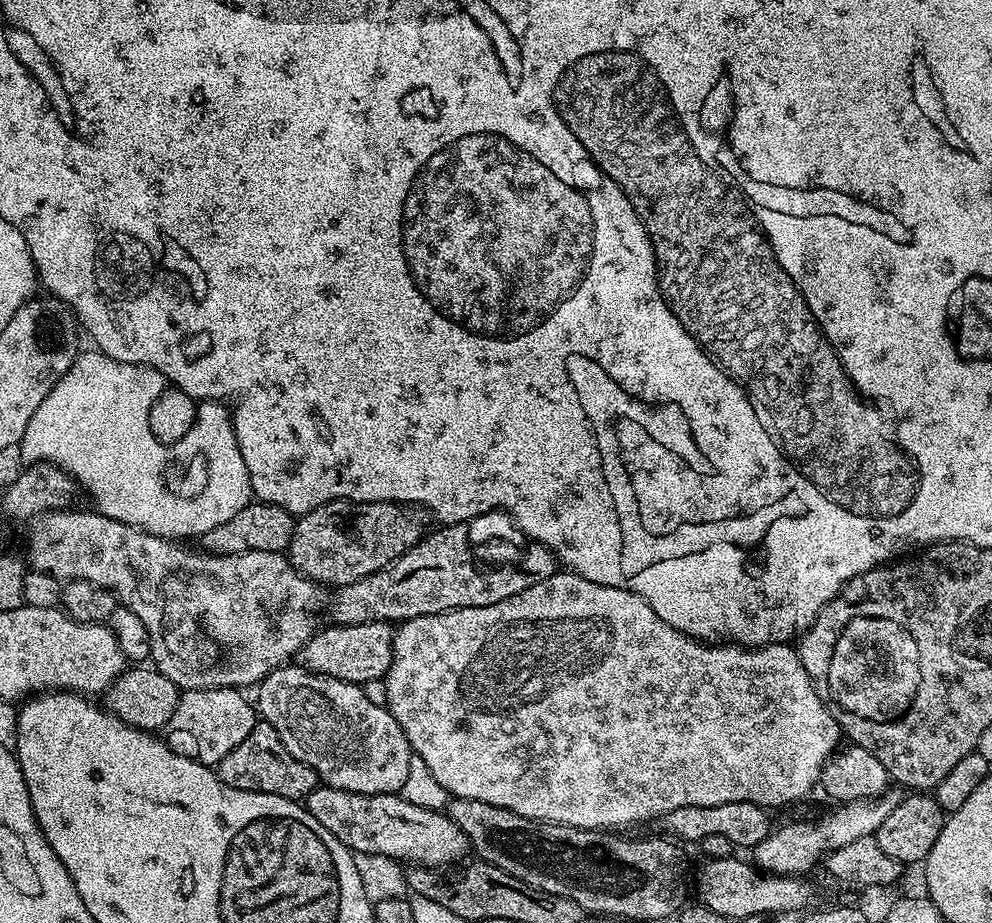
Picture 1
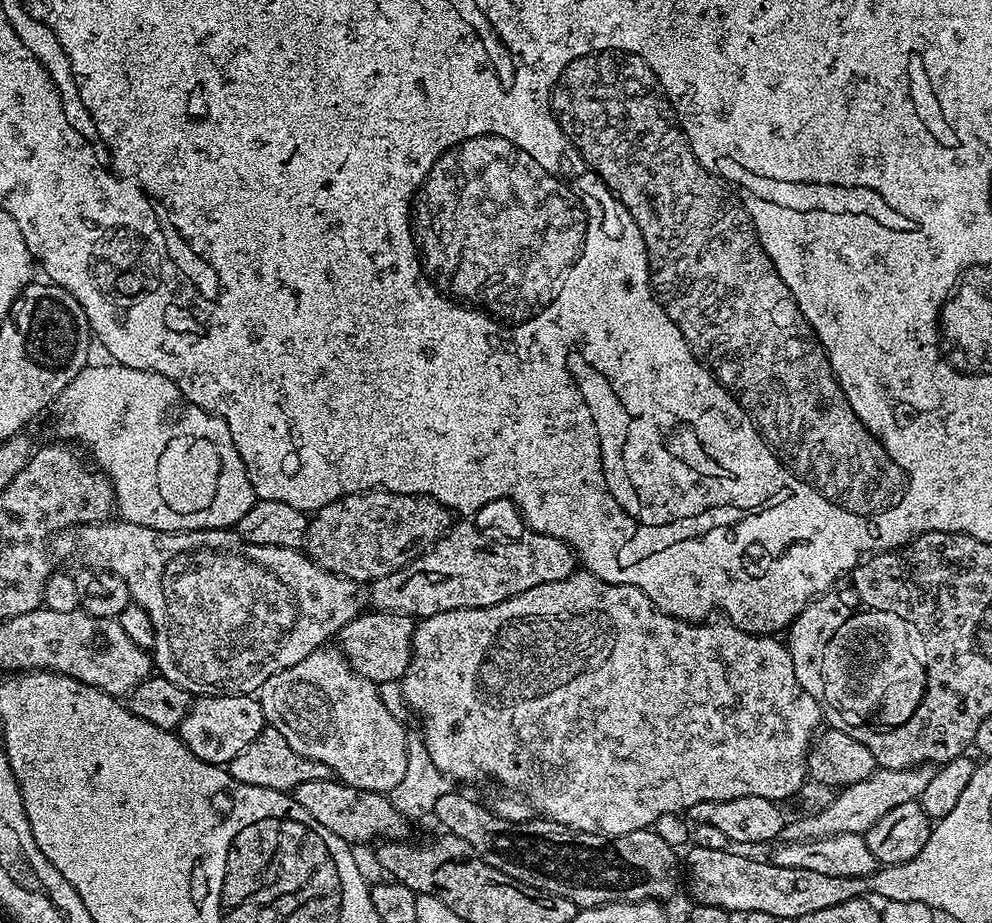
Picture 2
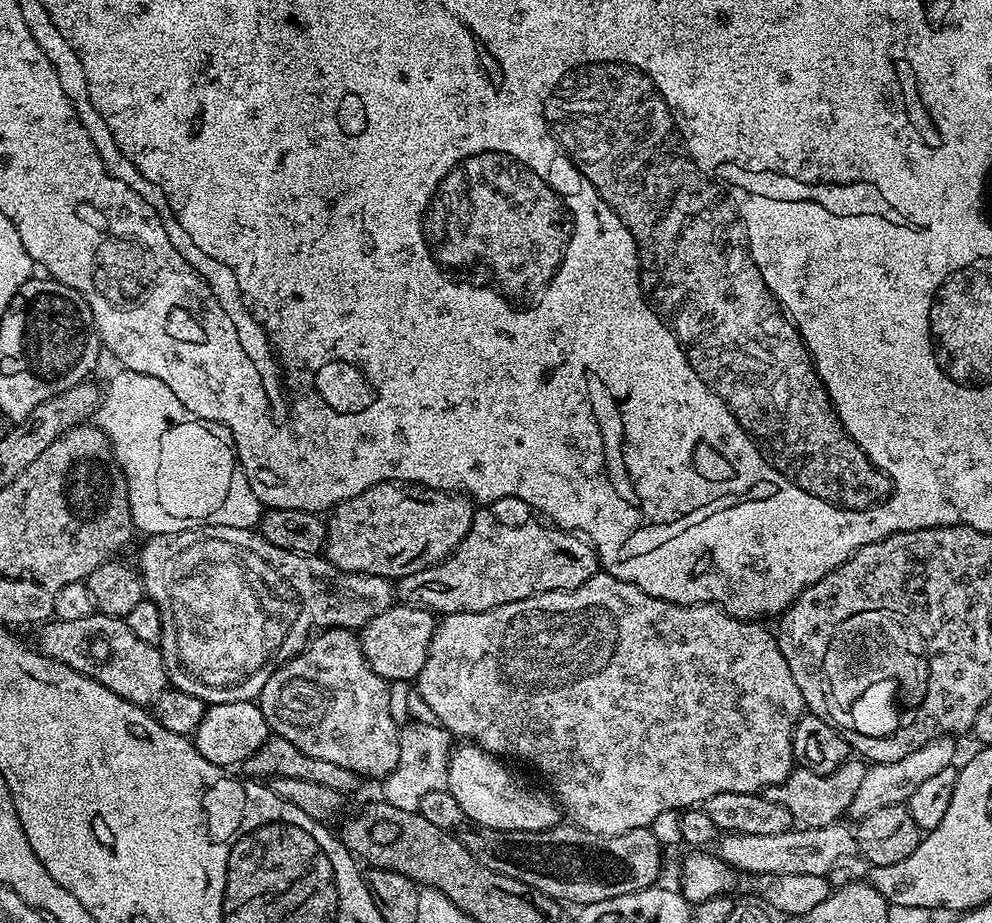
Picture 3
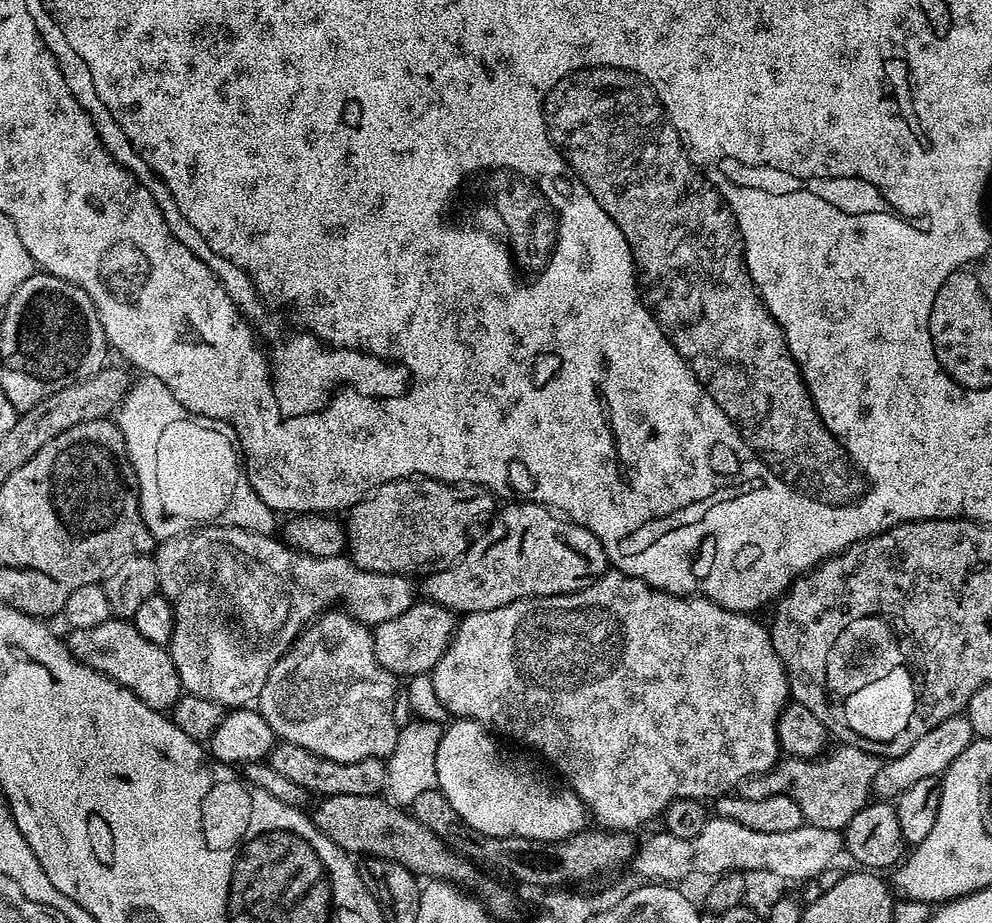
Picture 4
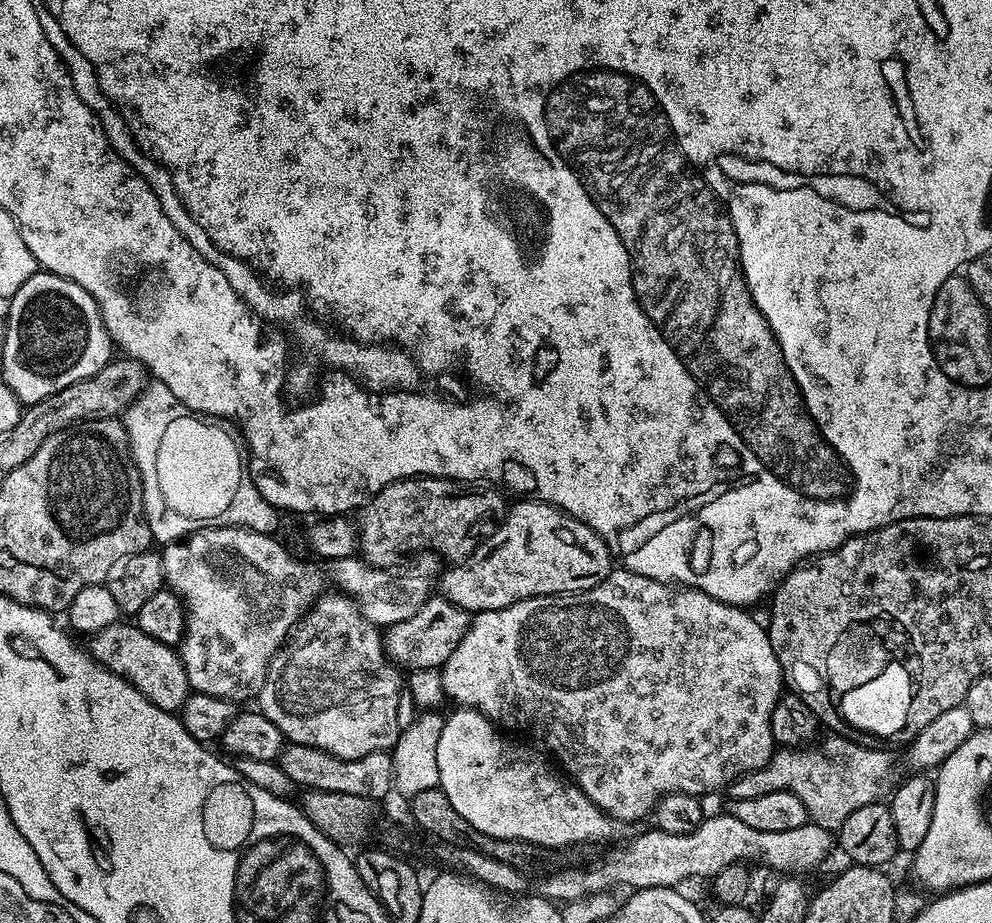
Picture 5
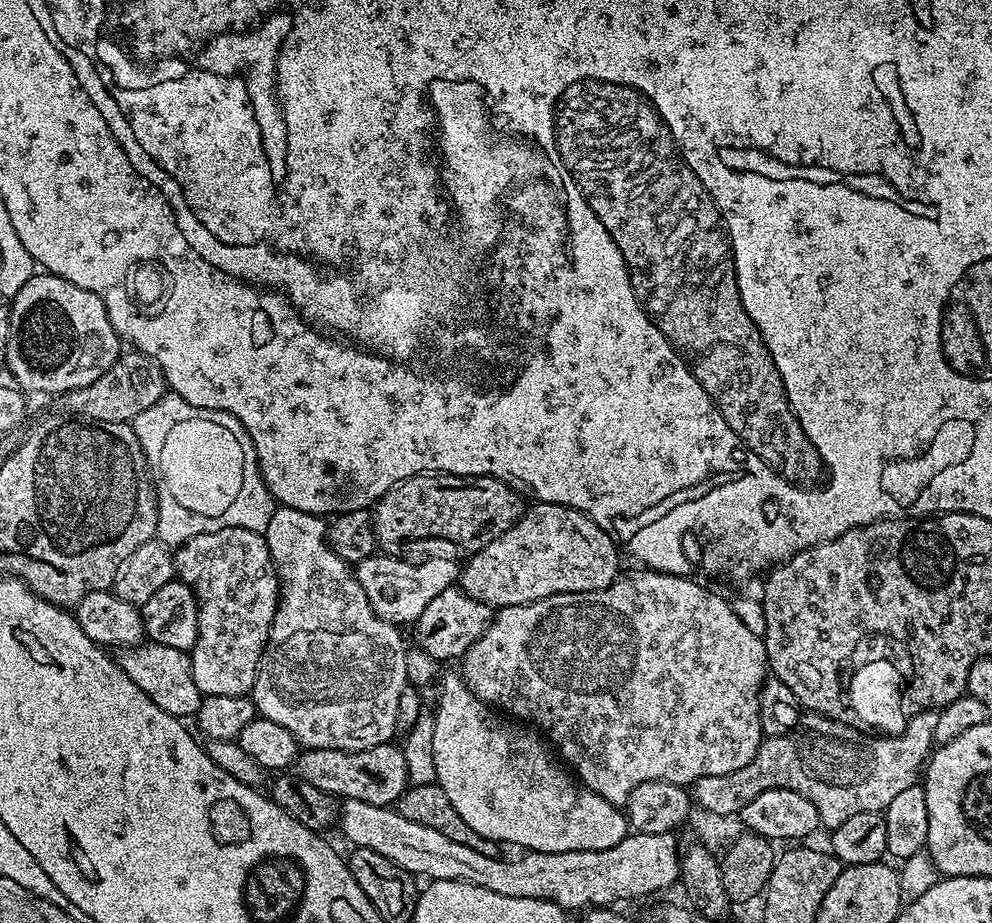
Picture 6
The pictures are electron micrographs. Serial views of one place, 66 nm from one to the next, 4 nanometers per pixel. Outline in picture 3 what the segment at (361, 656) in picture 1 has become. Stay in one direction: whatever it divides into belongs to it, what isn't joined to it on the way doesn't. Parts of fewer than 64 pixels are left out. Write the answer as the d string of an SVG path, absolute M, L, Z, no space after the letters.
M393 603L386 614L378 614L378 618L370 618L366 626L359 629L360 645L364 651L366 662L374 674L384 680L415 681L420 675L422 666L426 666L426 658L430 650L430 642L436 633L437 617L426 608L415 608L413 604Z

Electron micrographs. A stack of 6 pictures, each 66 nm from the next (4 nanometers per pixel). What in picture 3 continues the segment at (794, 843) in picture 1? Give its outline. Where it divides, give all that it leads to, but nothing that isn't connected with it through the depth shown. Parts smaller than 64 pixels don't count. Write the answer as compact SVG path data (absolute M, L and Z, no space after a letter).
M940 736L937 740L928 742L926 746L914 750L914 754L898 758L898 762L872 764L864 773L862 786L858 786L858 794L854 794L854 802L850 802L847 815L853 816L853 821L859 822L862 818L866 818L866 814L875 814L877 810L882 810L882 806L907 805L910 794L914 794L914 790L918 790L922 782L926 782L942 770L953 767L956 742L951 736Z

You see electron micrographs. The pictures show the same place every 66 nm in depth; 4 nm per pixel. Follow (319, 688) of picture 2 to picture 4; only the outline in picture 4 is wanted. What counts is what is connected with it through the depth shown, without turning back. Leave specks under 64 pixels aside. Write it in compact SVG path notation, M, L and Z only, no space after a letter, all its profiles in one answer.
M329 610L317 616L315 621L296 637L296 642L288 649L288 653L276 663L274 670L270 670L270 678L266 678L266 686L262 686L262 694L258 701L258 711L264 715L266 722L270 722L272 731L281 741L297 744L322 758L330 758L334 762L362 762L362 758L387 758L391 755L400 732L398 721L396 722L396 684L398 680L376 660L372 634L373 629L369 625L359 624L347 612Z

